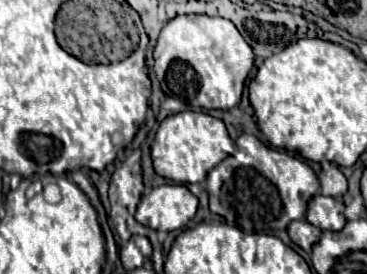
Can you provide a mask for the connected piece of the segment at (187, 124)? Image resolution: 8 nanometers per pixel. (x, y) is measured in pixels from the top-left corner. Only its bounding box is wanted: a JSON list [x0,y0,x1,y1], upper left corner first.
[152,111,234,183]

